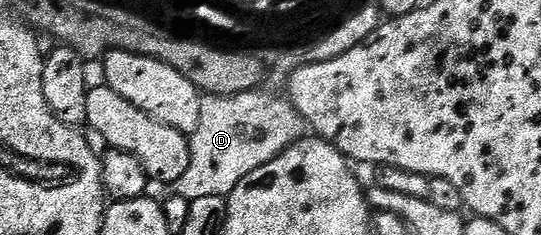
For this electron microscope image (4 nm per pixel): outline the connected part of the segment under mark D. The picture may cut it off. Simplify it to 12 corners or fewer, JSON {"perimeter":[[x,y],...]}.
{"perimeter":[[266,89],[203,94],[185,199],[229,196],[303,138]]}

